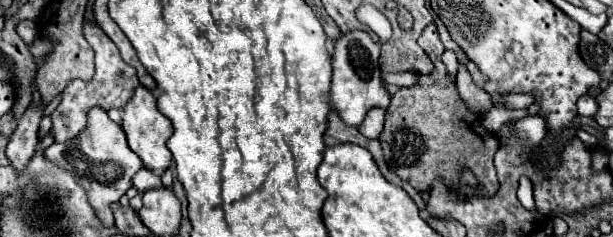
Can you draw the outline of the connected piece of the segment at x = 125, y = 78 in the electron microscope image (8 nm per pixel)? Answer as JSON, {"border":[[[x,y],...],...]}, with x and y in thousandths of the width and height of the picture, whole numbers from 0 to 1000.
{"border":[[[139,80],[135,139],[139,139],[139,165],[145,173],[145,190],[158,190],[158,316],[152,316],[148,342],[129,342],[129,333],[122,333],[119,350],[113,350],[106,367],[103,426],[96,435],[96,451],[83,485],[90,595],[96,595],[96,603],[119,586],[122,570],[129,570],[132,544],[139,544],[142,468],[148,451],[165,451],[171,468],[178,468],[181,451],[201,460],[201,443],[214,418],[220,367],[227,359],[227,333],[223,333],[220,291],[197,249],[194,207],[188,198],[188,181],[158,105],[152,105],[152,97],[145,97]]]}

